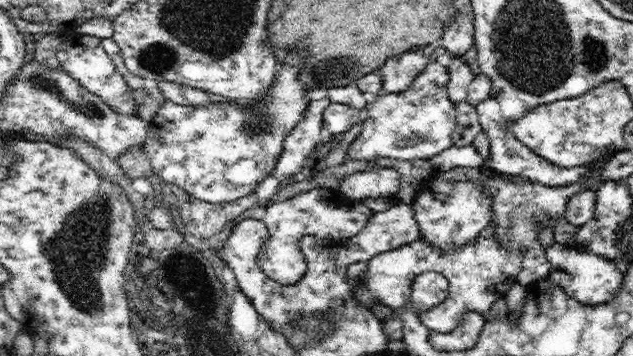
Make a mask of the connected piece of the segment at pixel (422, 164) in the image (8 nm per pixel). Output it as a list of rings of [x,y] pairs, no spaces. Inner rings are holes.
[[[379,157],[372,163],[377,167],[389,167],[399,171],[401,185],[397,197],[405,204],[411,204],[415,193],[433,172],[433,164],[427,159],[412,159],[411,161],[392,157]]]

